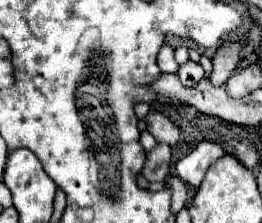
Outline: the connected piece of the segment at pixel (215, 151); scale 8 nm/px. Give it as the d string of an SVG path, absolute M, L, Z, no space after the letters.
M200 142L188 156L178 160L176 174L190 186L198 188L202 184L206 170L222 156L224 156L222 146L218 146L214 142Z

